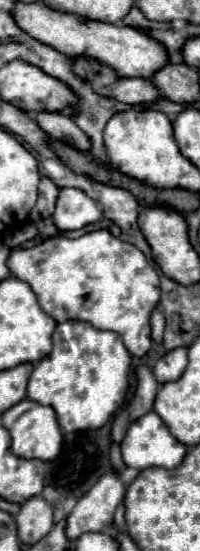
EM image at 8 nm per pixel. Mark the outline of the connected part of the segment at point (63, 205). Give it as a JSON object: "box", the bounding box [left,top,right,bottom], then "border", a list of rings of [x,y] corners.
{"box":[51,188,101,230],"border":[[[61,188],[51,218],[59,230],[79,230],[87,224],[99,222],[101,210],[85,192],[77,188]]]}

